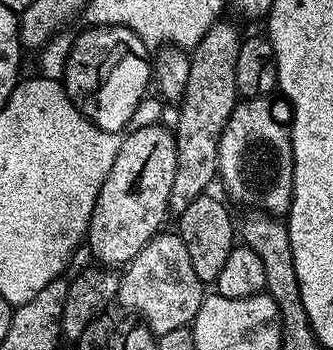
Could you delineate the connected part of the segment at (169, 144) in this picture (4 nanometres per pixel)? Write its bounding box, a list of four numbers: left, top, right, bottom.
[87,122,177,270]

